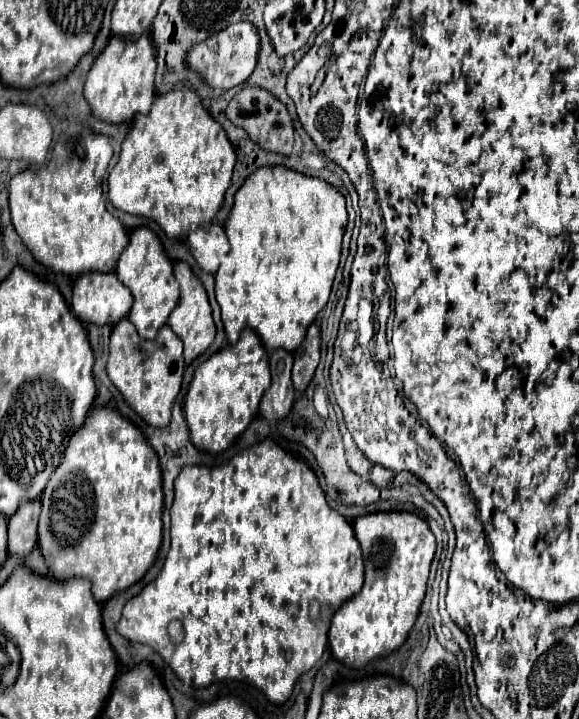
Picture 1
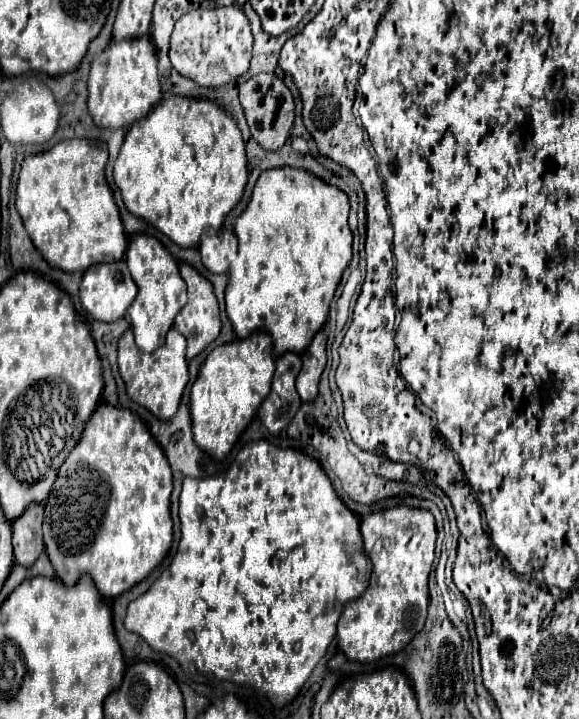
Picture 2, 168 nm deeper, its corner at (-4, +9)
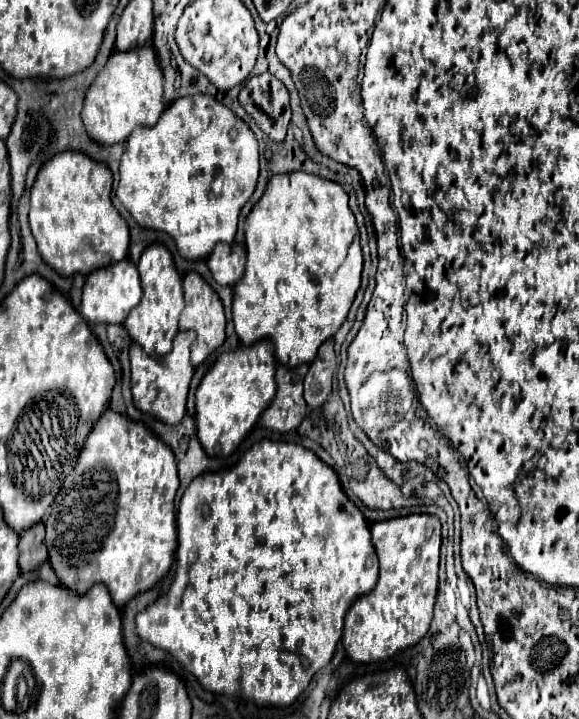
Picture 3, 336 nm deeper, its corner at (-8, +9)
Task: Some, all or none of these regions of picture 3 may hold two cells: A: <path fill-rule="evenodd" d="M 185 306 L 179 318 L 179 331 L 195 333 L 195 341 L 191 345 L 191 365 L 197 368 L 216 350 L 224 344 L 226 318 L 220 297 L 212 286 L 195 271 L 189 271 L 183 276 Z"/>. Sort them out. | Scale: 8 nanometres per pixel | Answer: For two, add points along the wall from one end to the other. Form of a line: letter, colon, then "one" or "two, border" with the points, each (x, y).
A: one

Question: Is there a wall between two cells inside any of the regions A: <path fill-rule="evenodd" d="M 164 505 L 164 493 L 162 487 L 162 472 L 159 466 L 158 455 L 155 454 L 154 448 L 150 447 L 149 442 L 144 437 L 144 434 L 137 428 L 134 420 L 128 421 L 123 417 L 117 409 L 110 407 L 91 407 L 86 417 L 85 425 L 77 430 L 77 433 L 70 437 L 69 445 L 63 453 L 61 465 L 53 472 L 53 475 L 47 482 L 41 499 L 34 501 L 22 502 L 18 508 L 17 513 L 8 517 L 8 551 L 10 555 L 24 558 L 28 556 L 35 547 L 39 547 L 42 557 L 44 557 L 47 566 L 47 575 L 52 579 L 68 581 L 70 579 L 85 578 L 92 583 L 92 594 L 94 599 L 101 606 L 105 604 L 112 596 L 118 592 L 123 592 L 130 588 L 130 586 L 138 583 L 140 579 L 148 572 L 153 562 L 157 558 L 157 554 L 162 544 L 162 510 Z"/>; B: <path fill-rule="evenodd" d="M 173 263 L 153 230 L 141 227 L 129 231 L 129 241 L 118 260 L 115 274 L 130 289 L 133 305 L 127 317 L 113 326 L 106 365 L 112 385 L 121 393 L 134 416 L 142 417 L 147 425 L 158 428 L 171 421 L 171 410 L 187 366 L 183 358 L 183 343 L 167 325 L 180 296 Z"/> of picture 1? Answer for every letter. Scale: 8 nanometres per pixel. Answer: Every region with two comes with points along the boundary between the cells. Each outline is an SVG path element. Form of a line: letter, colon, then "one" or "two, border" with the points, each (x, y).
A: two, border (41, 499), (36, 528), (37, 546)
B: two, border (127, 317), (137, 333), (145, 339), (150, 340), (166, 325)

